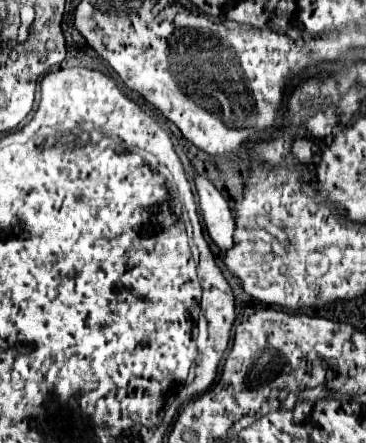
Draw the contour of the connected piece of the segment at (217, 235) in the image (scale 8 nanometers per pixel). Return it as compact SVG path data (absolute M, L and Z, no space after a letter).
M195 173L195 187L199 193L199 205L203 211L205 227L211 239L221 251L227 251L233 245L233 215L227 199L215 189L215 185L201 173Z

